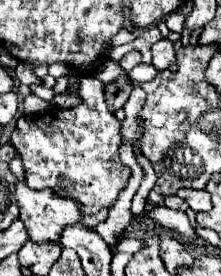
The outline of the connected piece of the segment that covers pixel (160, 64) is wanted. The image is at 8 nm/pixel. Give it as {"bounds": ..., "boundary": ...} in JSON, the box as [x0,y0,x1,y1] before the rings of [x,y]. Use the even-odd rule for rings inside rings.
{"bounds":[151,38,177,70],"boundary":[[[163,38],[157,44],[153,44],[151,48],[153,52],[153,66],[157,70],[177,70],[177,62],[175,62],[175,48],[173,42]]]}

